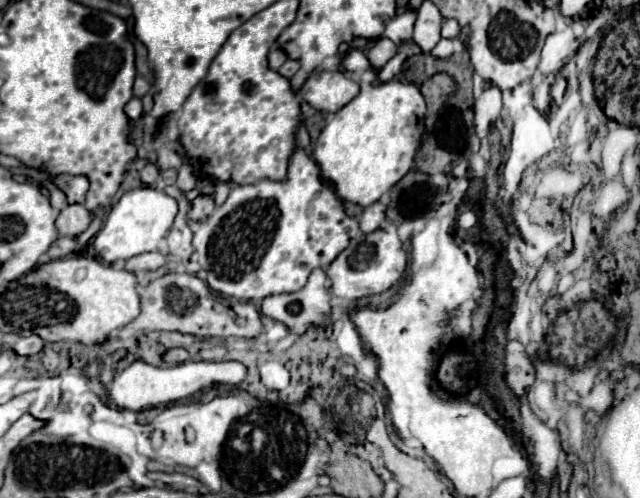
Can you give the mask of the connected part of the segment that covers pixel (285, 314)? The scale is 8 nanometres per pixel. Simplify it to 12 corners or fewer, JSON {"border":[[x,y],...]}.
{"border":[[324,270],[290,294],[262,298],[260,312],[290,332],[330,322]]}

